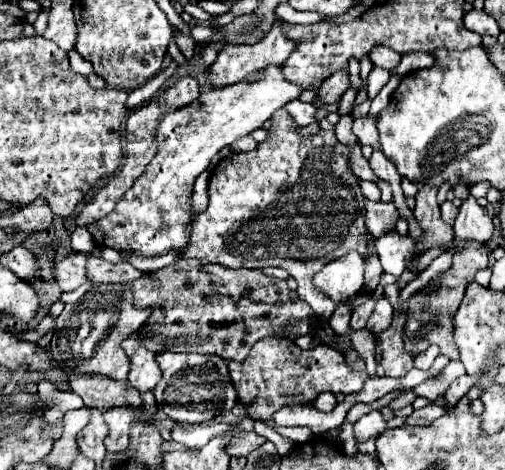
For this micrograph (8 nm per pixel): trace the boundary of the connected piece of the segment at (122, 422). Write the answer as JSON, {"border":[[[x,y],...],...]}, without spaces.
{"border":[[[129,404],[113,406],[113,408],[107,408],[103,416],[109,426],[109,436],[105,440],[107,450],[109,452],[125,450],[129,446],[129,430],[131,430],[131,422],[135,416],[135,408]]]}

